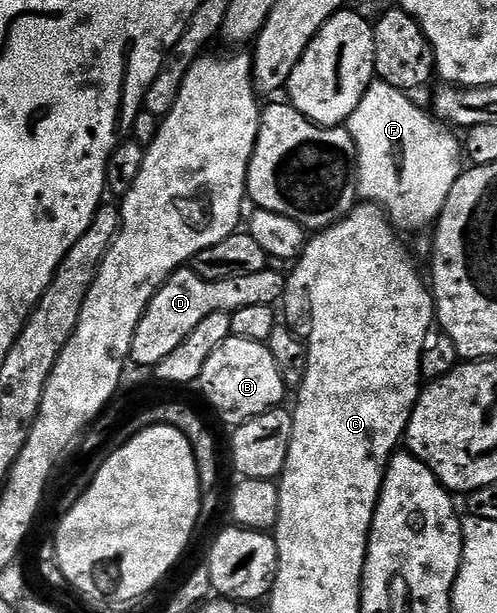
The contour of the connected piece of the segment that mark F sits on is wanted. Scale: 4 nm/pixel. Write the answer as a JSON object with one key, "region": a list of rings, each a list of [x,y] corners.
{"region":[[[373,81],[369,89],[365,89],[365,97],[357,101],[357,109],[353,109],[345,124],[357,149],[359,199],[383,208],[391,226],[403,233],[419,231],[427,226],[430,228],[438,220],[445,209],[445,201],[449,201],[449,192],[453,190],[453,185],[465,167],[460,140],[454,139],[450,135],[452,132],[437,121],[434,114],[426,110],[423,112],[411,99],[414,98],[406,91]]]}

